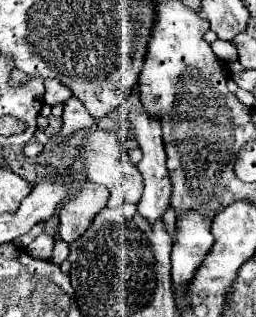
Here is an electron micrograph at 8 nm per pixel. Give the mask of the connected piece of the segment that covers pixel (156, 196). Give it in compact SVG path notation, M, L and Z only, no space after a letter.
M142 105L130 107L128 113L124 113L120 117L130 121L132 129L134 129L134 137L138 141L138 147L144 153L142 161L138 163L138 171L142 173L142 179L144 179L144 193L142 193L142 197L138 201L138 211L146 219L158 219L158 217L164 215L166 207L170 205L170 193L172 193L172 185L170 185L170 177L168 177L168 169L166 169L166 153L164 153L164 143L162 143L160 119L152 117Z

